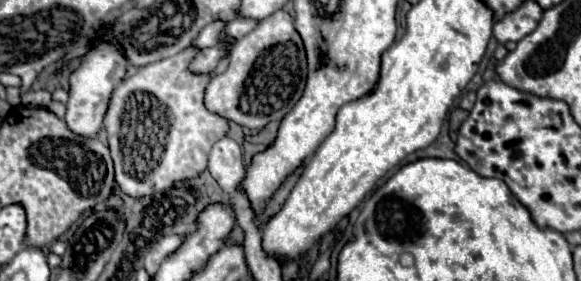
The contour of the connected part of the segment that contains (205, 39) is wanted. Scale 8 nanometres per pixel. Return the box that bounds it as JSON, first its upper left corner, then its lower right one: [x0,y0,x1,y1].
[192,20,226,48]

